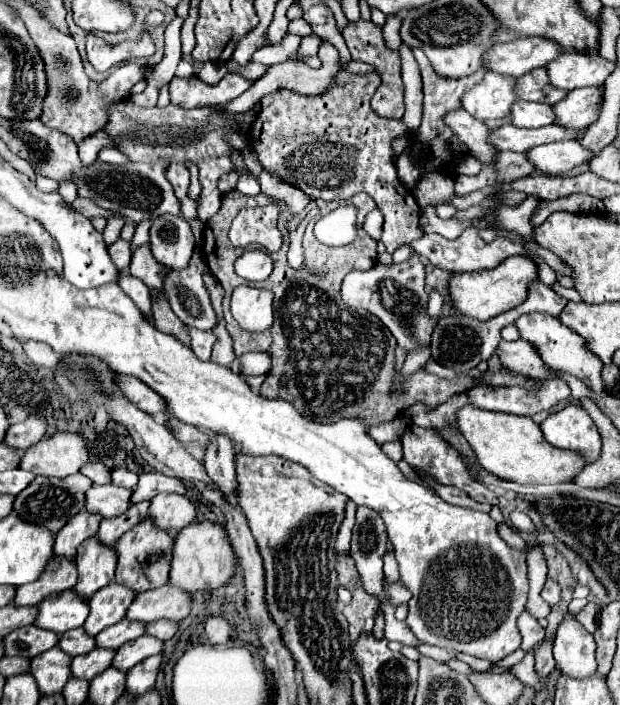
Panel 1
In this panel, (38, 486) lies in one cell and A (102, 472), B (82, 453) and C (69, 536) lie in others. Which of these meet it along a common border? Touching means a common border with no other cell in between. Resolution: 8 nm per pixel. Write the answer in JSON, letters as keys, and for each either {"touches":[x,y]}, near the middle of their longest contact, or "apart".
{"A":{"touches":[87,476]},"B":{"touches":[57,477]},"C":{"touches":[69,519]}}

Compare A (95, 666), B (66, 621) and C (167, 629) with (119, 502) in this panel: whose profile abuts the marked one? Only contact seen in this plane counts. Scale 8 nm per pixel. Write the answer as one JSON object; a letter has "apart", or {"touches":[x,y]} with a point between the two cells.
{"A":"apart","B":"apart","C":"apart"}

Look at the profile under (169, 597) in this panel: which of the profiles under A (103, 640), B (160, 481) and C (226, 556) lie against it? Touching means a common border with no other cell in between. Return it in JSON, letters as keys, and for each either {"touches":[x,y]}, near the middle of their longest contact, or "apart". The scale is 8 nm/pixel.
{"A":{"touches":[135,620]},"B":"apart","C":{"touches":[180,587]}}

